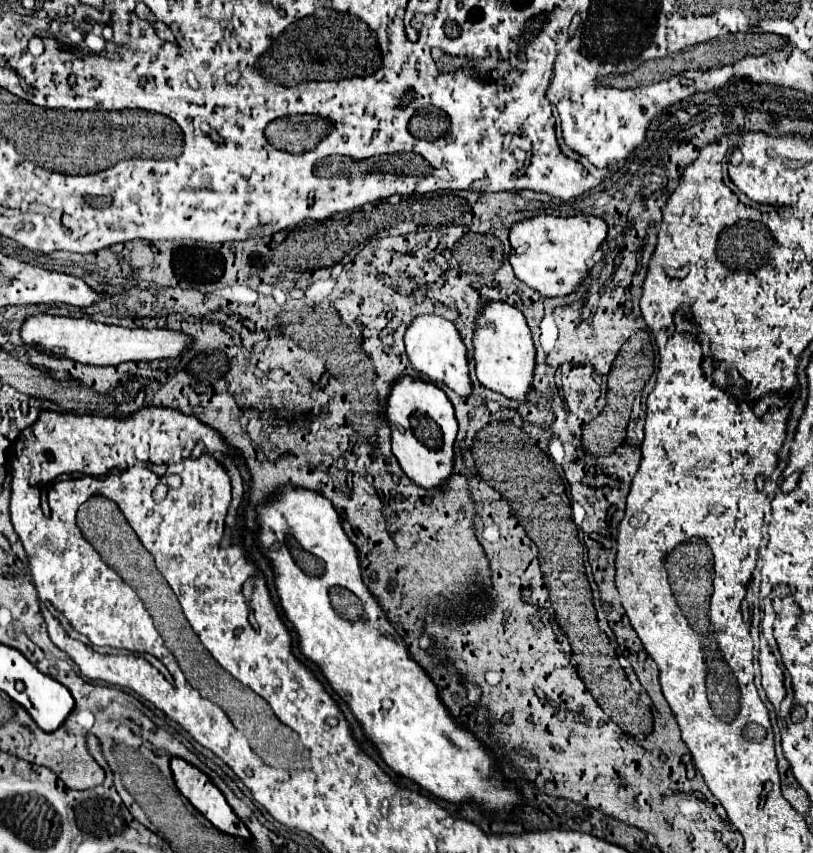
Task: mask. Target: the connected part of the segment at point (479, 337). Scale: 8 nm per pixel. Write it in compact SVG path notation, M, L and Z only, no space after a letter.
M490 303L476 319L478 329L474 335L474 359L476 359L476 377L478 381L502 393L514 401L526 401L528 395L534 391L534 369L536 369L536 347L532 343L532 333L526 325L524 315L508 305L508 303Z

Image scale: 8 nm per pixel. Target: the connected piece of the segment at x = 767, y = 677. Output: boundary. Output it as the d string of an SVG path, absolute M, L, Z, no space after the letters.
M766 667L762 669L762 687L770 699L776 713L779 713L779 707L782 703L782 699L786 697L786 687L782 685L782 669L778 667Z

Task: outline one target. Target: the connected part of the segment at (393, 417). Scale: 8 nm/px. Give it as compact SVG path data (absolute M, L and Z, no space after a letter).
M402 375L390 391L386 417L392 427L392 453L404 473L422 489L442 491L454 471L454 441L458 433L454 407L446 393L434 383Z

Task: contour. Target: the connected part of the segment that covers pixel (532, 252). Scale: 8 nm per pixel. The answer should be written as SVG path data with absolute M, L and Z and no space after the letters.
M538 215L516 223L510 229L512 255L510 265L520 281L538 291L542 297L564 297L574 293L590 273L588 261L608 237L608 225L600 217L554 217Z

